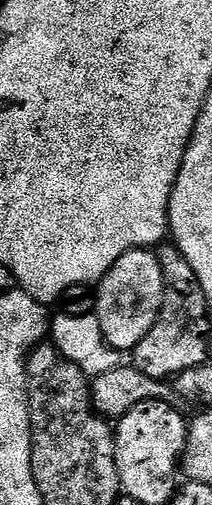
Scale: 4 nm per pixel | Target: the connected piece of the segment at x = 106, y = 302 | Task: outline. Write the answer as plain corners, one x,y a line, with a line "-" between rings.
151,250
130,252
121,258
97,285
94,315
99,317
104,338
116,351
127,354
153,330
163,304
163,275
158,255

